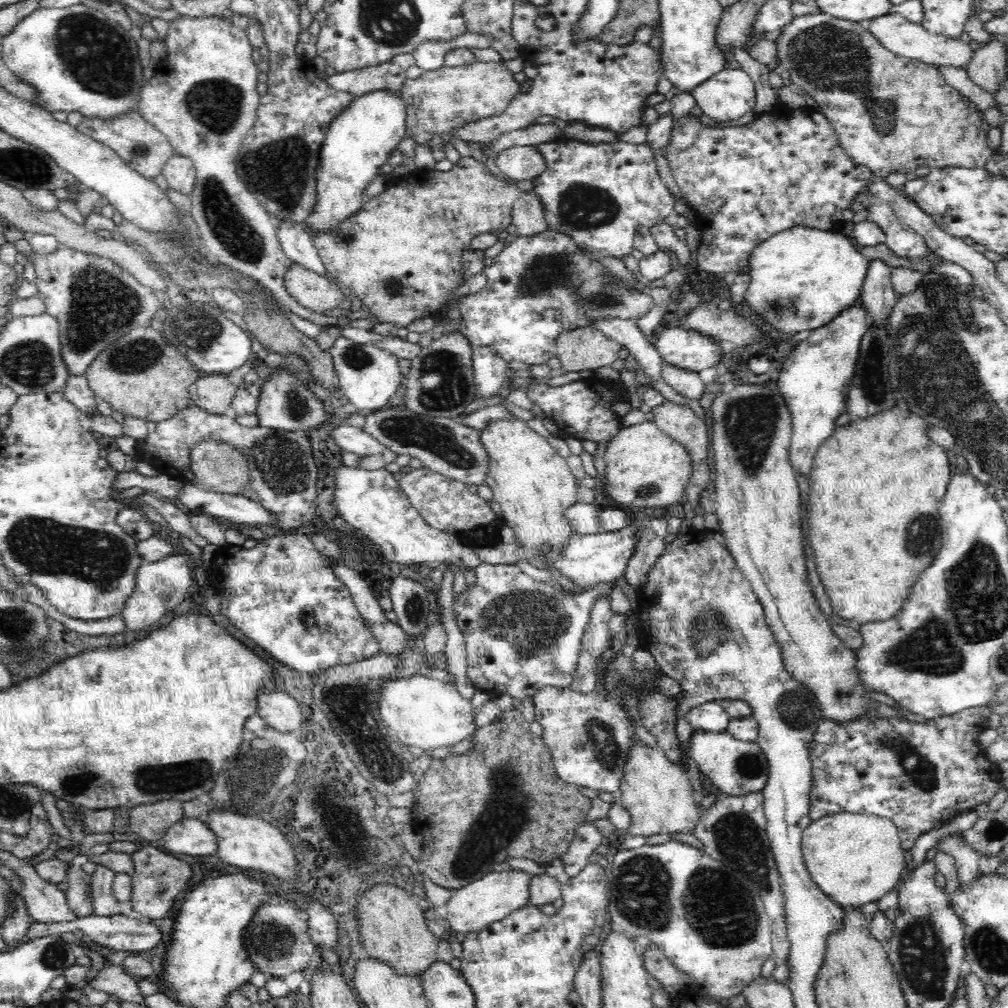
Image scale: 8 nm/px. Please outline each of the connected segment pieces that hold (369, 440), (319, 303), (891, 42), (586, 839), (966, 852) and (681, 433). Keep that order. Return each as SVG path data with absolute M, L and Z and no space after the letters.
M347 423L332 428L330 436L342 450L354 452L358 456L383 453L387 449L370 434L366 434L363 429L349 426Z
M293 263L284 276L284 287L294 301L318 314L340 307L345 298L342 288L335 282Z
M896 12L868 21L866 27L880 41L880 44L894 54L911 58L930 66L954 66L967 70L974 51L960 38L948 38L941 34L930 34L921 24L910 22Z
M585 820L576 830L568 852L560 858L569 878L576 876L589 863L592 854L603 849L605 841L594 822L590 824Z
M952 833L937 844L933 852L940 850L954 858L960 886L974 882L976 874L980 874L981 856L972 849L972 846L964 843L964 839L958 833Z
M664 400L660 406L656 406L652 411L654 414L653 421L660 427L660 430L664 431L668 436L675 438L676 441L680 441L682 446L686 448L686 451L690 453L690 459L692 459L692 476L687 484L685 493L688 497L688 501L695 510L696 515L703 514L700 508L700 493L706 489L707 484L710 482L710 464L708 458L711 456L710 439L708 426L700 416L696 416L693 408L690 406L677 406L668 400Z

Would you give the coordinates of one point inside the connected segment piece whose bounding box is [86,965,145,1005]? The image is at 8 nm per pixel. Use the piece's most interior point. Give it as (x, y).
(115, 980)

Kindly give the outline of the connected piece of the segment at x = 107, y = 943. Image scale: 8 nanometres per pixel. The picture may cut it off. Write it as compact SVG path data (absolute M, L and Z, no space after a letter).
M92 913L87 917L77 917L74 922L39 923L32 921L32 924L30 924L23 937L25 940L31 941L34 938L42 938L53 934L69 935L74 931L82 935L88 934L94 944L98 943L102 947L108 947L114 951L129 950L134 953L142 952L142 950L150 950L158 946L158 943L163 937L162 931L148 920L142 922L120 914L114 916L98 916L96 913Z

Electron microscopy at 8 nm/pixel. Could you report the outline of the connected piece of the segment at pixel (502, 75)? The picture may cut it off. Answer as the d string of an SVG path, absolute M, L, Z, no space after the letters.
M476 61L472 65L465 65L456 68L444 66L434 71L424 71L415 79L409 77L404 81L400 90L400 97L406 103L406 130L405 136L412 138L415 144L435 148L438 144L437 134L446 134L449 138L450 132L458 128L460 124L470 124L471 121L480 120L488 116L498 116L506 110L510 100L520 92L520 85L515 79L514 74L507 69L503 62L482 62Z

